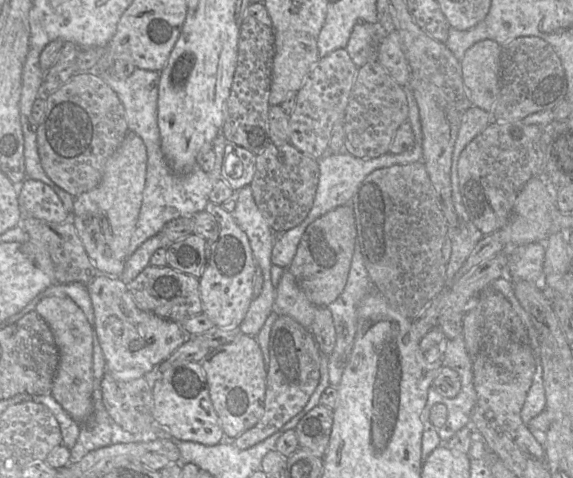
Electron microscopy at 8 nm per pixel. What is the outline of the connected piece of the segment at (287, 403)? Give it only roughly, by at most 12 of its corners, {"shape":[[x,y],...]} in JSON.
{"shape":[[279,315],[264,413],[232,440],[248,449],[303,410],[319,384],[314,336]]}

